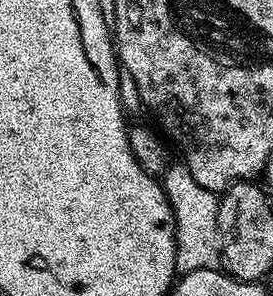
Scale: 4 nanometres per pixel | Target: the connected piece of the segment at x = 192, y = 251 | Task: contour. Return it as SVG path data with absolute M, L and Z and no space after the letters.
M182 162L169 163L162 176L164 193L172 207L176 223L176 270L183 274L190 270L220 268L220 235L218 234L217 193L200 186Z

